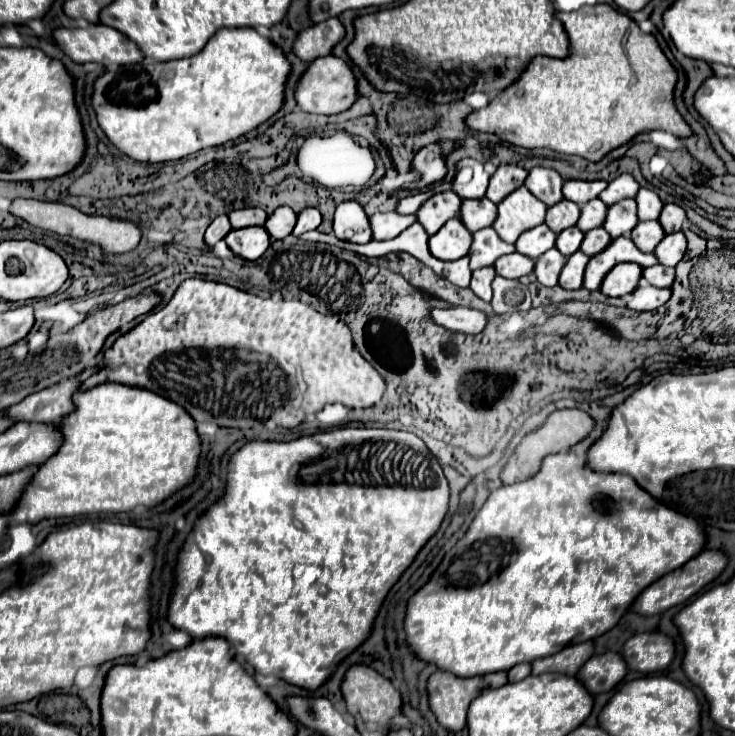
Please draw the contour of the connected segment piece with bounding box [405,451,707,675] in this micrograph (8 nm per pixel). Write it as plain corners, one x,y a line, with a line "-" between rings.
561,451
557,455
549,455
545,457
541,471
533,479
527,479
515,485
503,485
501,489
489,495
487,503
477,513
473,527
459,541
457,549
453,549
443,559
439,569
433,573
431,581
409,601
407,619
405,619
409,647
417,653
419,659
427,663
435,663
437,667
449,669
457,675
487,675
495,671
509,671
519,663
555,655
563,647
595,639
607,633
609,629
613,629
645,587
649,587
653,581
661,579
663,575
675,571
677,567
683,567
687,561
697,557
697,553
705,549
705,543
707,543
707,533
697,521
693,521
691,517
679,511
669,509
667,505
651,497
629,475
597,473
585,465
585,457
579,457
573,451

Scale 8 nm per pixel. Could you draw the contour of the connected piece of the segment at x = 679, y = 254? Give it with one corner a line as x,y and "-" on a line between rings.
679,231
679,233
667,235
667,237
657,245
655,255
659,257
659,263
661,263
661,265
675,267
675,265
685,257
685,251
687,251
687,239
685,239
683,231

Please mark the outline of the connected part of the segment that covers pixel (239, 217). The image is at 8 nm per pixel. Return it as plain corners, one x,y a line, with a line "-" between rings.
247,207
247,209
237,209
229,213
229,221
233,229
243,229
243,227
253,227
253,225
265,225
267,213
259,207

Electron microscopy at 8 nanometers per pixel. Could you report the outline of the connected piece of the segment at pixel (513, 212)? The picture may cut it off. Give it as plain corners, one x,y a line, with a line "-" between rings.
527,187
513,191
497,207
499,215
493,229
507,243
515,243
521,233
545,223
547,205
539,201

